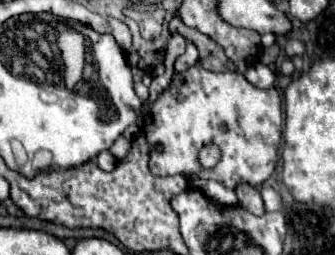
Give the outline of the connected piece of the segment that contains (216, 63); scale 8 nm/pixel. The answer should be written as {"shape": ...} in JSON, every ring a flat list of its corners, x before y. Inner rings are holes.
{"shape":[[173,18,169,22,169,30,171,32,177,32,181,34,185,40,191,40,197,50,199,50,199,64,207,70,213,70,213,72,225,72,227,70,227,64,229,64,229,58,225,56,223,48,219,44,215,44,209,36,201,34,199,30,195,28,189,28,181,22,181,18]]}

